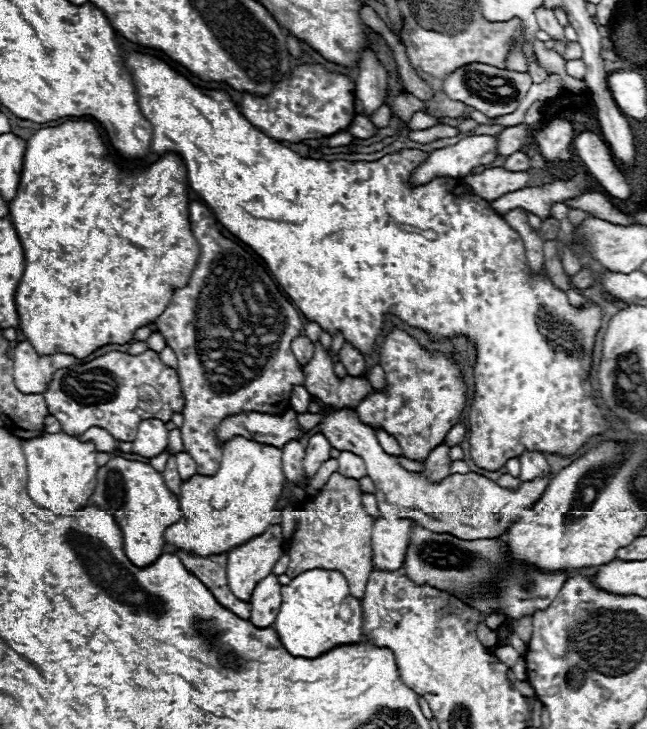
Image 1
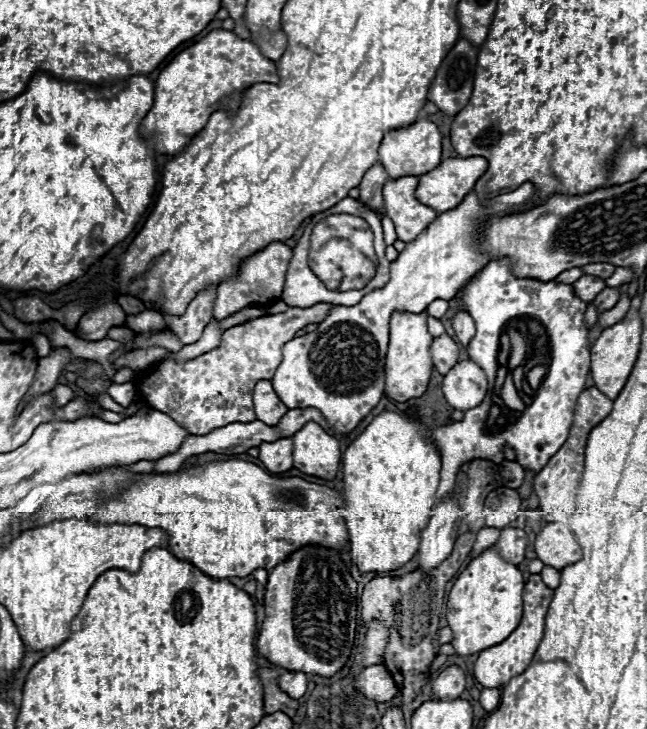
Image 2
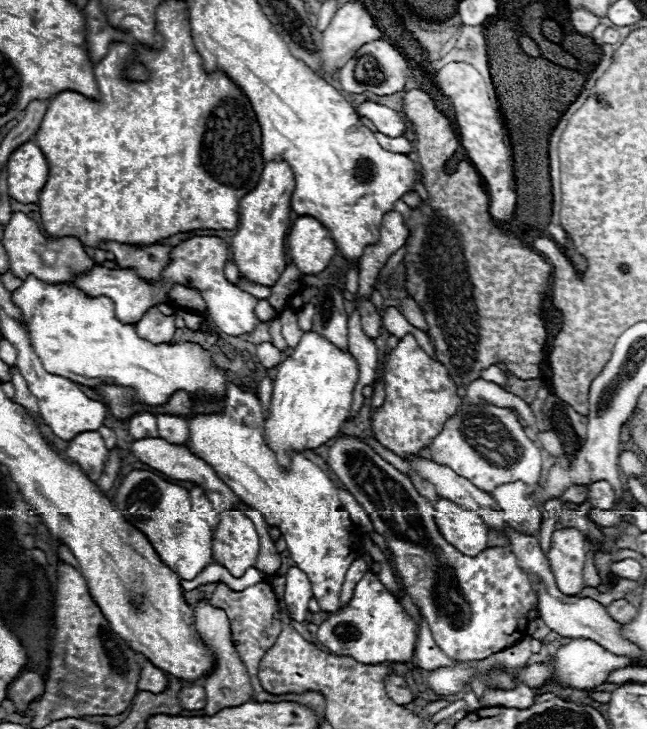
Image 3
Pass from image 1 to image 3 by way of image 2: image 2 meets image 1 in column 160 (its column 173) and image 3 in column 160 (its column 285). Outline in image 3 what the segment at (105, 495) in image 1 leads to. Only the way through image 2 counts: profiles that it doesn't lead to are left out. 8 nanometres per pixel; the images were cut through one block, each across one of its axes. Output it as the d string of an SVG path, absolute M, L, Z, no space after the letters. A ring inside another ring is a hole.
M130 470L116 490L114 508L146 538L154 550L158 550L158 558L170 566L180 578L190 580L198 576L208 564L212 564L212 534L206 520L198 518L192 512L190 494L186 488L176 486L160 478L150 470Z

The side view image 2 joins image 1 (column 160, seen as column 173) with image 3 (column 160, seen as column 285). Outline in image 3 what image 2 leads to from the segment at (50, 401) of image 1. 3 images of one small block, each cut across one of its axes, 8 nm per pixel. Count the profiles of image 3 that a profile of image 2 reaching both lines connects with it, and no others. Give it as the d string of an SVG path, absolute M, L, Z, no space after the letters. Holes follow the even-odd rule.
M150 308L136 324L140 338L146 338L148 342L162 344L162 342L174 342L174 316L166 316L156 308Z

